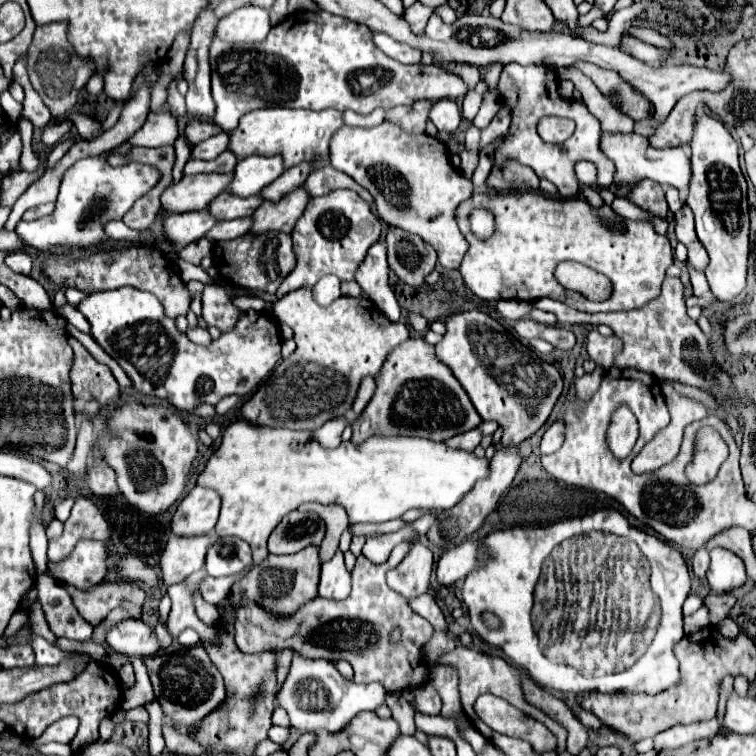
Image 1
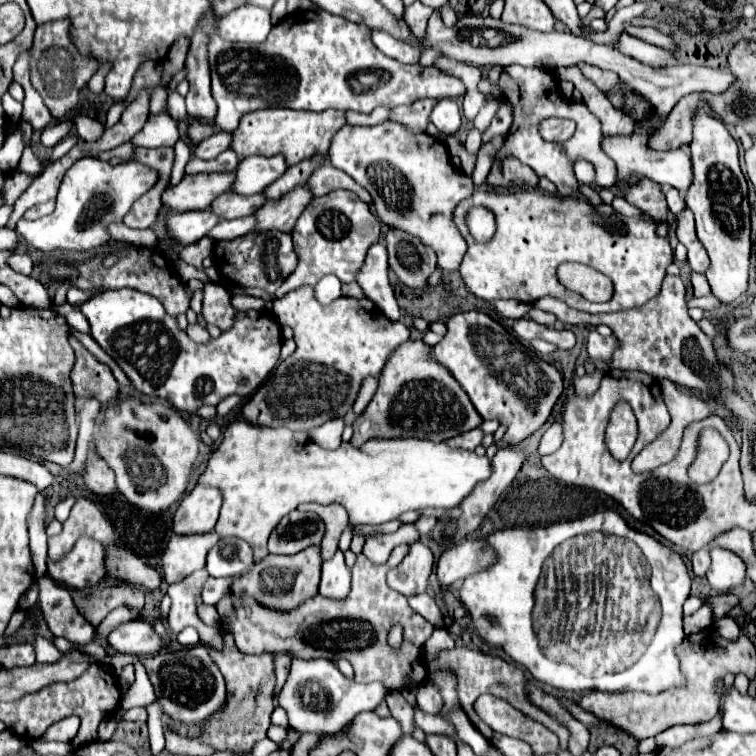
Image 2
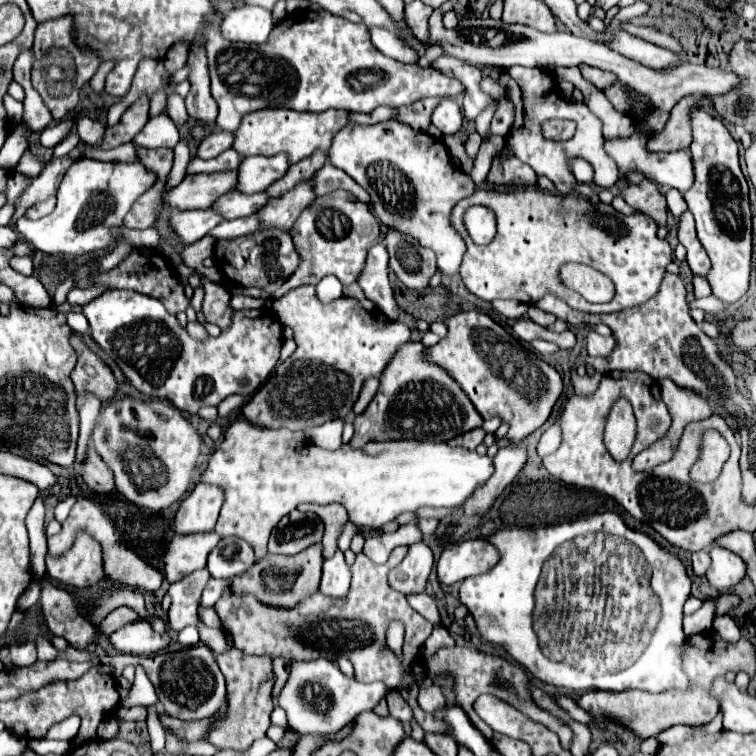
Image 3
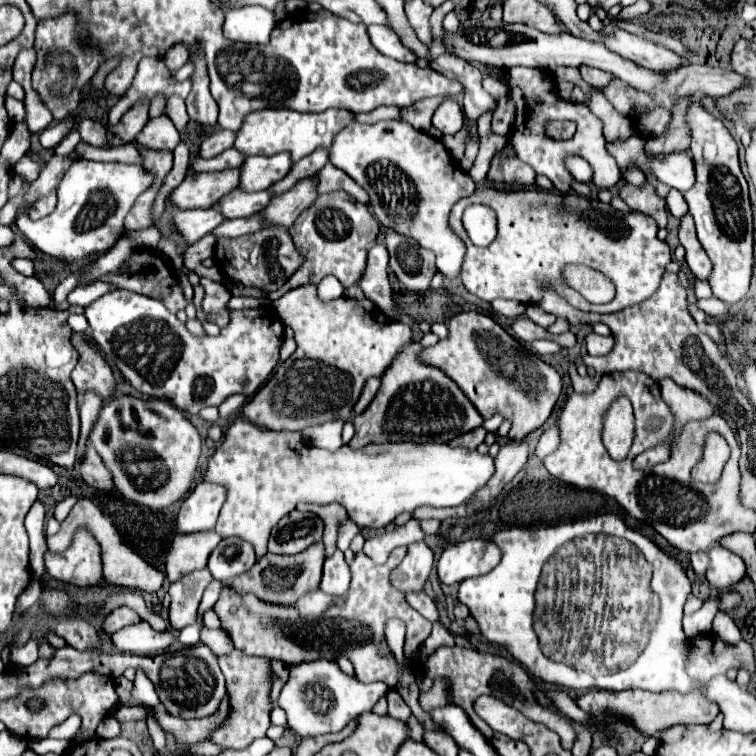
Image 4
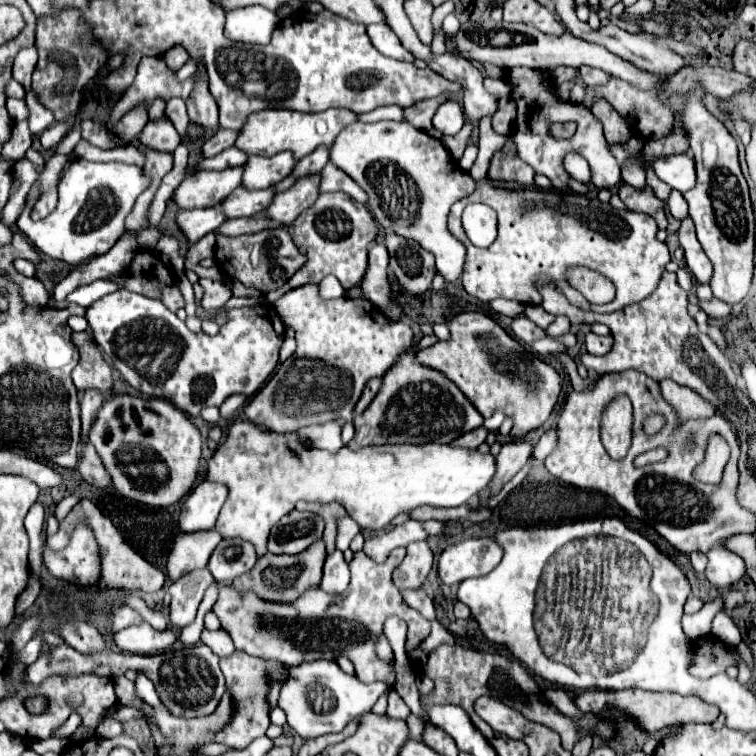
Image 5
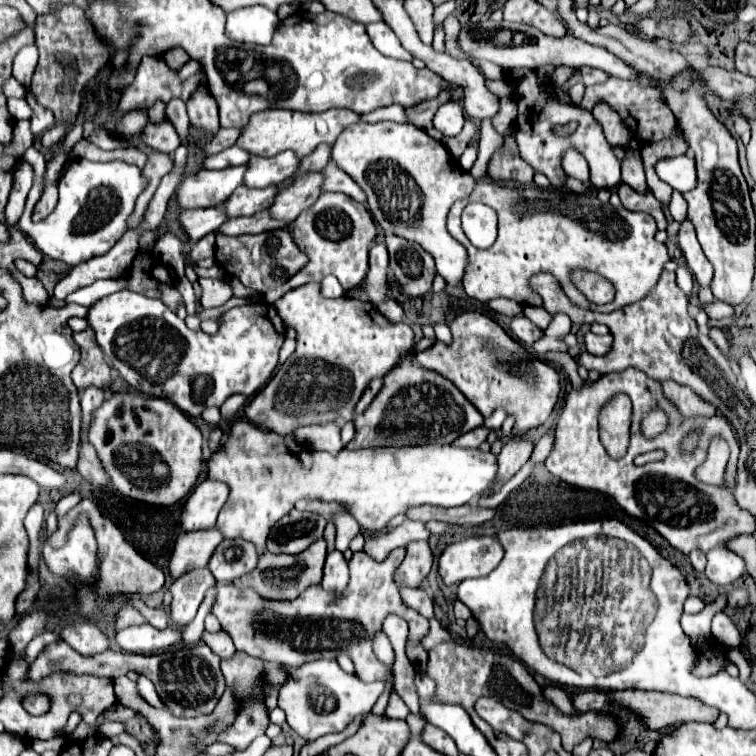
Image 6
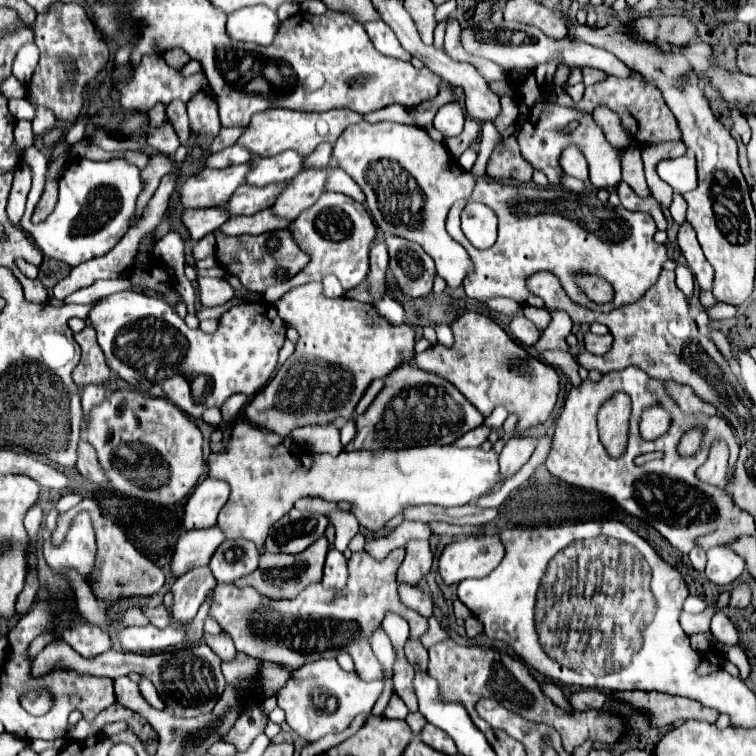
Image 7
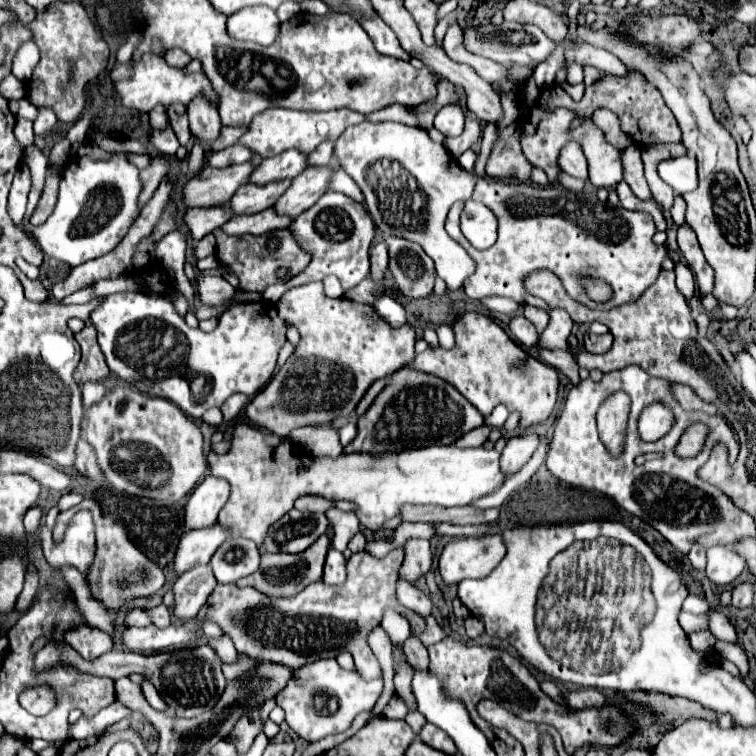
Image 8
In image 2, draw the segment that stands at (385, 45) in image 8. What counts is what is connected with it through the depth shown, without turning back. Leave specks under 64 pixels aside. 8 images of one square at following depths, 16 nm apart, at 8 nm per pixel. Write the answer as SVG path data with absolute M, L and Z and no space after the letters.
M372 30L372 36L374 36L374 44L390 58L398 60L398 62L404 62L404 64L416 64L420 60L420 50L418 48L412 48L404 42L398 42L394 40L392 36L388 36L386 32L380 32L380 30Z

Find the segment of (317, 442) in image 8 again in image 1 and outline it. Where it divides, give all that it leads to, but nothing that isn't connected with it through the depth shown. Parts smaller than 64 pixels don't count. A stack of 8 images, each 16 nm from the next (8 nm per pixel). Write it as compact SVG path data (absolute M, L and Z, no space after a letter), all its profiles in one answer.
M340 416L336 420L328 420L328 424L324 424L320 430L314 430L312 434L326 448L336 448L340 444L340 436L342 436L342 430L344 430L346 424L348 424L348 418L346 416Z

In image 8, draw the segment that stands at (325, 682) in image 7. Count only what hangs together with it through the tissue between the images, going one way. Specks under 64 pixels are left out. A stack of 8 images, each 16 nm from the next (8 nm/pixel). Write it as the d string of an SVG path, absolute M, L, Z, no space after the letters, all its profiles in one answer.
M312 662L292 674L286 688L278 692L276 702L286 712L288 726L306 742L316 742L326 734L346 730L356 714L372 710L382 694L382 686L382 680L366 682L356 670L342 670L338 662Z

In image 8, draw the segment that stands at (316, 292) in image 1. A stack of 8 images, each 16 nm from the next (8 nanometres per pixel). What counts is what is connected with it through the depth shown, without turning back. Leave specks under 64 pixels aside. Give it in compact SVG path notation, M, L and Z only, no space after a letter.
M326 276L326 278L324 278L324 292L326 292L330 298L344 296L344 290L342 290L340 282L338 282L334 276Z

